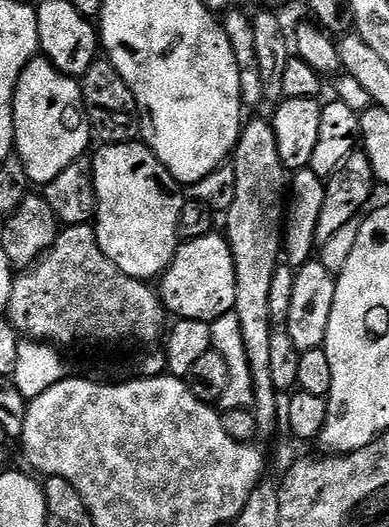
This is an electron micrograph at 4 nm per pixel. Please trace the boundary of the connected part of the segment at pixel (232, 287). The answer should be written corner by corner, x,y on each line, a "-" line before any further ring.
215,231
200,239
182,241
172,263
160,278
160,296
167,314
178,319
196,319
213,323
234,312
236,303
236,267
230,244

